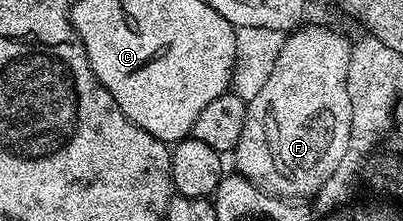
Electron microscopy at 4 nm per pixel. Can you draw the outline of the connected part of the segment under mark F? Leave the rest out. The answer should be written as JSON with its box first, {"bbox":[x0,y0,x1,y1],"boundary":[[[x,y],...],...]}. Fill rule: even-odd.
{"bbox":[232,25,352,201],"boundary":[[[303,25],[296,31],[289,32],[285,36],[285,43],[279,51],[275,68],[272,69],[271,76],[265,82],[263,89],[251,101],[246,104],[246,120],[244,129],[240,133],[240,141],[234,146],[232,158],[236,163],[235,170],[246,179],[252,181],[258,187],[264,188],[270,195],[280,196],[283,199],[293,199],[302,201],[317,196],[323,186],[330,180],[335,172],[344,153],[348,151],[349,125],[352,121],[352,101],[348,97],[348,65],[352,50],[352,43],[349,39],[338,31],[333,31],[330,27],[310,27]]]}

